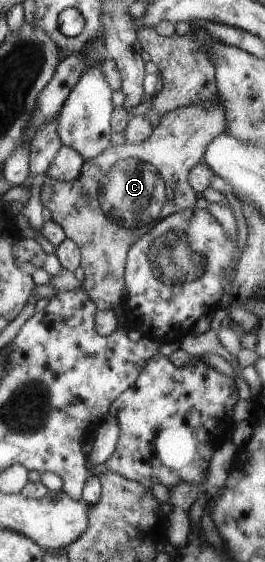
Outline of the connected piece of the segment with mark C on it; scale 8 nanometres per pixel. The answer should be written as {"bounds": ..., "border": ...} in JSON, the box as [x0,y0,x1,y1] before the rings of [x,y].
{"bounds":[40,99,225,311],"border":[[[218,99],[211,108],[181,106],[169,110],[160,117],[149,137],[139,143],[123,143],[106,147],[101,154],[83,161],[81,173],[70,182],[60,182],[51,176],[44,179],[40,202],[51,212],[53,220],[67,238],[77,244],[80,251],[80,267],[84,278],[80,287],[86,291],[98,311],[113,310],[121,305],[123,289],[123,263],[131,245],[154,227],[156,219],[193,207],[196,202],[194,188],[188,182],[190,169],[199,162],[205,147],[225,131],[225,109]]]}

